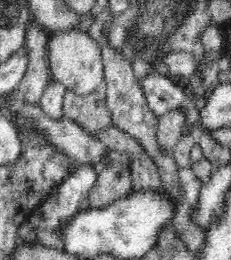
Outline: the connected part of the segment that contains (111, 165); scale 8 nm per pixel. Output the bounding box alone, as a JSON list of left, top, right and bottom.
[86,162,132,209]

